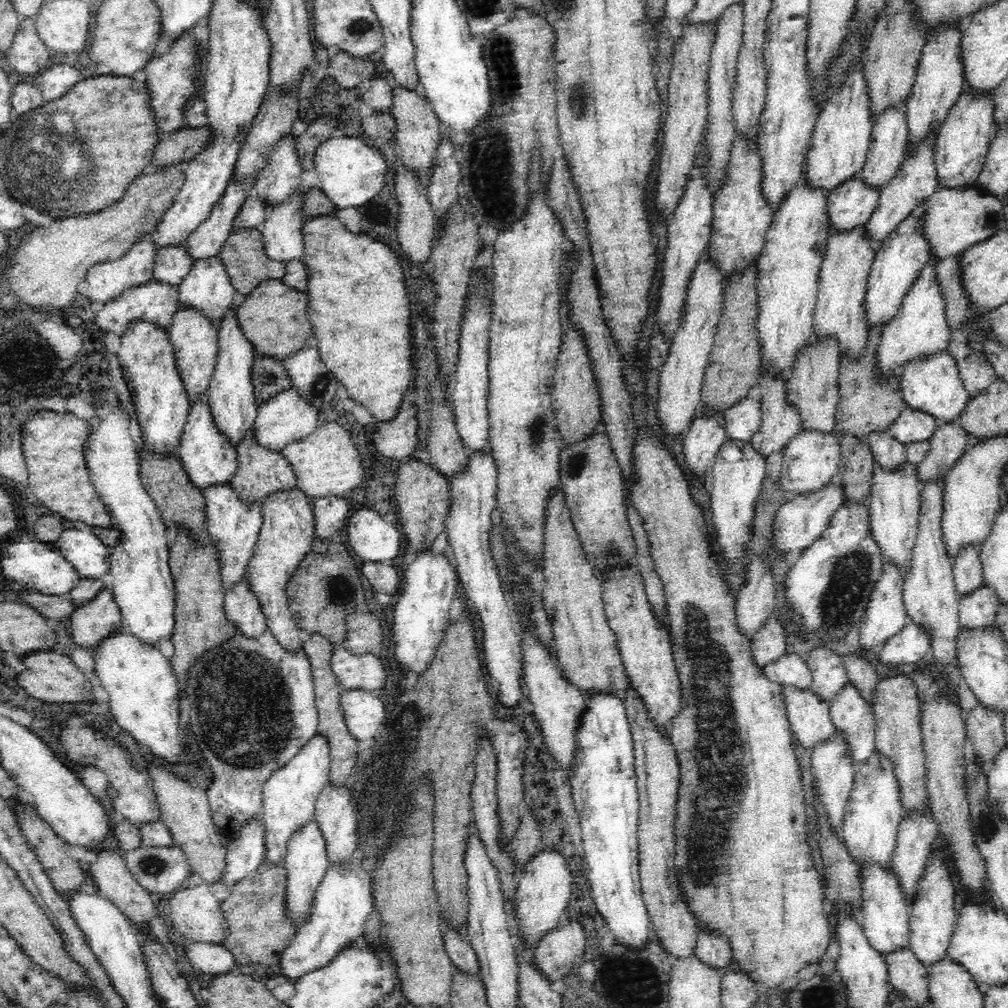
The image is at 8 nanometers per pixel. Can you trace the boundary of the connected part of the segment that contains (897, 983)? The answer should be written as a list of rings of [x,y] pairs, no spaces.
[[[908,946],[892,949],[884,955],[888,963],[888,976],[892,986],[912,999],[916,1005],[928,998],[928,968]]]

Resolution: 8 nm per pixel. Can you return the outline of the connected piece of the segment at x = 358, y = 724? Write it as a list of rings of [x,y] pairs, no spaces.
[[[343,689],[340,696],[340,705],[344,711],[344,720],[347,722],[350,733],[359,741],[372,740],[377,737],[386,718],[386,706],[378,698],[377,690]]]

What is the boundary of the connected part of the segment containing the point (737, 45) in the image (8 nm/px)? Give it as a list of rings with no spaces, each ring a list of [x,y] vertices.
[[[743,1],[733,2],[724,9],[718,18],[718,28],[713,47],[711,48],[711,60],[708,78],[709,104],[708,104],[708,145],[711,146],[711,166],[708,181],[711,182],[712,193],[721,186],[722,177],[725,174],[725,166],[729,157],[731,145],[736,129],[733,122],[733,86],[737,74],[737,56],[743,44]]]

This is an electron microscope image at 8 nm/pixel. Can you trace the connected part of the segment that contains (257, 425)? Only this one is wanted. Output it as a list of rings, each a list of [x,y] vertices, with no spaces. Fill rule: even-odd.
[[[292,385],[275,392],[270,398],[259,404],[252,427],[258,442],[272,450],[282,451],[289,442],[308,436],[322,424],[323,422],[320,422],[320,410],[313,405],[311,399],[304,398],[300,389]]]

